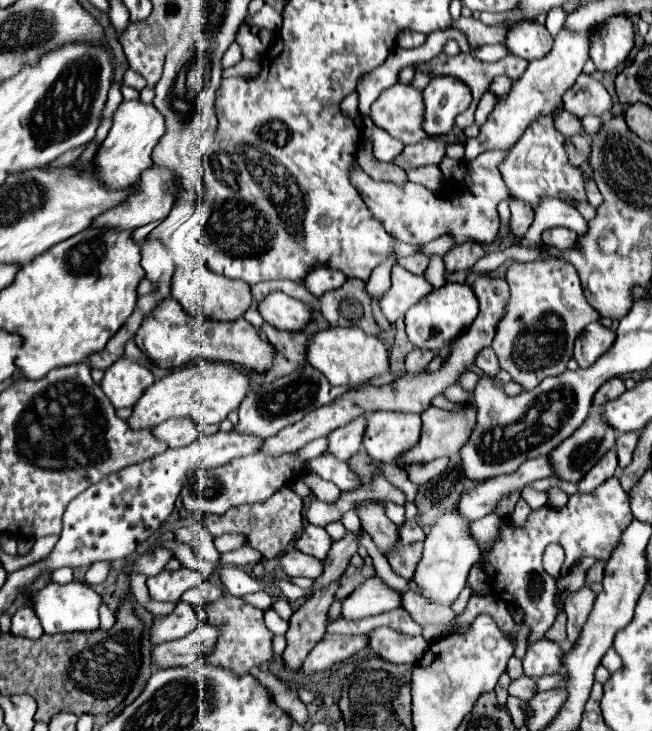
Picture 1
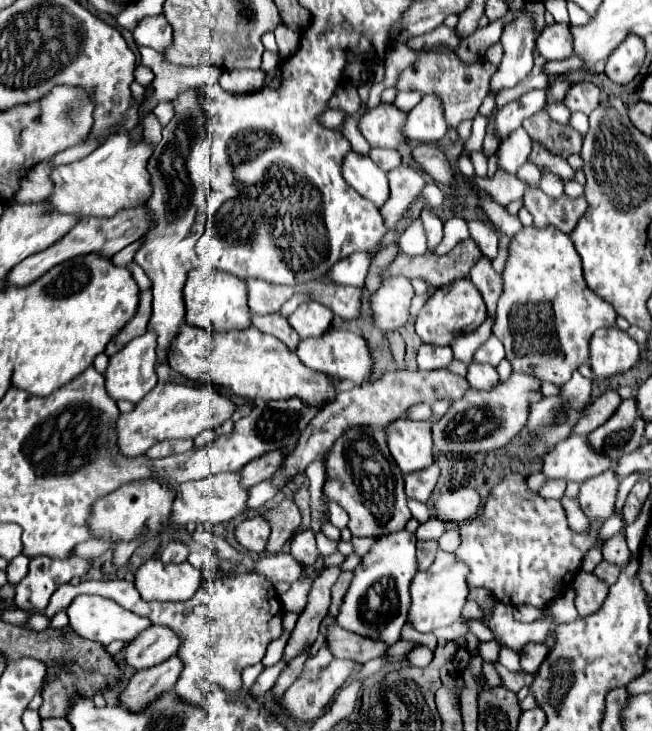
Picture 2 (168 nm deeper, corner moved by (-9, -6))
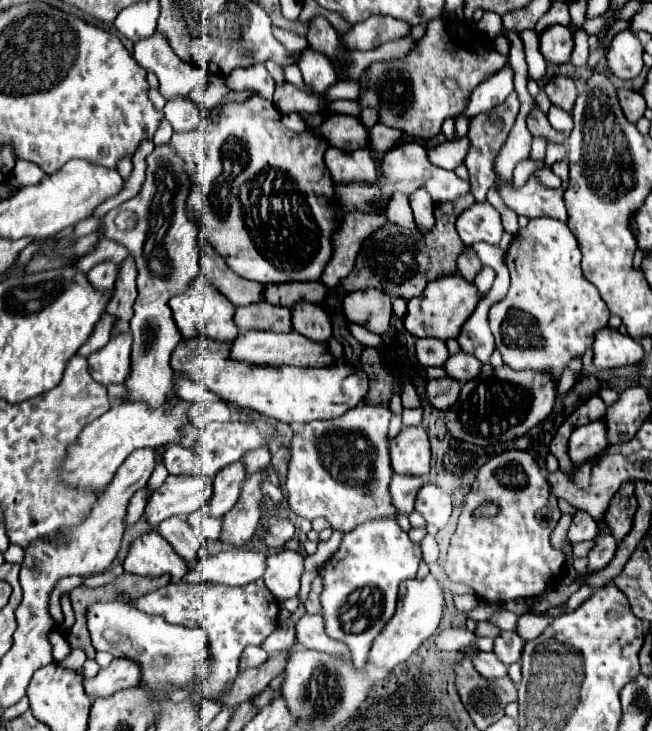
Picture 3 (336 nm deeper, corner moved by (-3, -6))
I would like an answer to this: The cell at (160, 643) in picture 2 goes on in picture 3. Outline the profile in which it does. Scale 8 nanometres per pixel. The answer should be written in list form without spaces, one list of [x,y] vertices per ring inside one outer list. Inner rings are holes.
[[[116,658],[108,668],[100,670],[94,678],[84,680],[84,690],[90,696],[90,700],[104,698],[104,696],[116,694],[118,690],[136,686],[138,674],[140,674],[140,668],[134,666],[132,660]]]

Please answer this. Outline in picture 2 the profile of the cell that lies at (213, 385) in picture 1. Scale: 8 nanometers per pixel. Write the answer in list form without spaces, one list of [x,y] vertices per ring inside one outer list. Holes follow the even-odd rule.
[[[158,382],[152,394],[148,394],[136,408],[128,414],[120,414],[116,432],[118,432],[118,448],[124,456],[144,454],[150,446],[168,440],[168,438],[196,438],[202,430],[218,428],[228,418],[232,418],[236,404],[218,392],[218,388],[200,384],[172,384]]]

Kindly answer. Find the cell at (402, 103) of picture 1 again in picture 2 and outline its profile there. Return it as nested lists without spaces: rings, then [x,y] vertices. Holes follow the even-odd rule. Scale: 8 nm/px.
[[[380,104],[366,116],[358,118],[358,126],[370,146],[398,148],[408,142],[408,138],[404,138],[404,132],[400,130],[400,126],[404,126],[404,118],[408,118],[408,112],[400,110],[398,106]]]

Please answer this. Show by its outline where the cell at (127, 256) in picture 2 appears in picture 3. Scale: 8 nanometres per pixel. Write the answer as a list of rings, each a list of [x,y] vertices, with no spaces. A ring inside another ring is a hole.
[[[100,262],[100,264],[96,264],[96,266],[88,272],[90,284],[92,284],[96,290],[108,292],[110,288],[114,288],[116,270],[118,270],[118,266],[116,266],[114,262]]]

